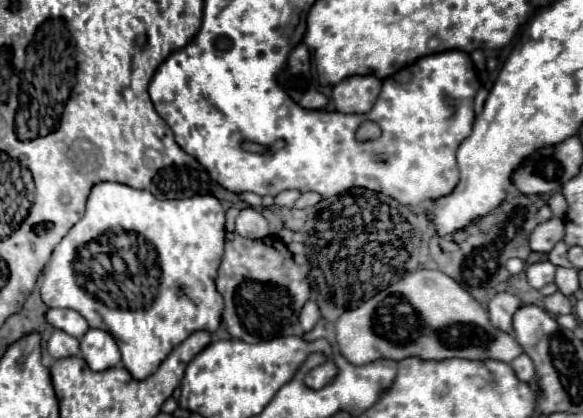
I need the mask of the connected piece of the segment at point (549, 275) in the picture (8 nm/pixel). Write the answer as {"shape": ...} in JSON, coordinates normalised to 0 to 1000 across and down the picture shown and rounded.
{"shape":[[[940,624],[916,629],[916,634],[906,634],[906,644],[902,644],[902,672],[909,687],[930,691],[933,682],[950,672],[950,653],[954,653],[954,639],[947,629],[940,629]]]}

